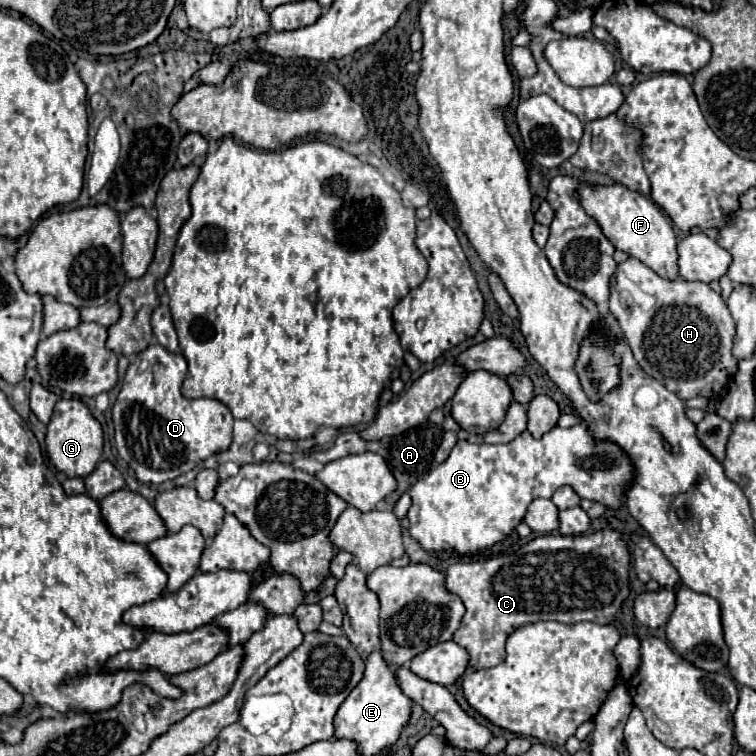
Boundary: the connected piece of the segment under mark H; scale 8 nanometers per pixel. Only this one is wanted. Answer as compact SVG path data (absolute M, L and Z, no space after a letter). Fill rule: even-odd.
M629 257L617 267L609 311L639 367L679 399L697 395L717 399L737 373L739 361L731 353L735 321L727 303L707 283L685 279L667 281L639 259Z

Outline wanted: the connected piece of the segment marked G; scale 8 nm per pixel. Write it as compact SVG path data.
M61 399L57 401L51 423L47 425L45 443L49 459L59 471L67 473L67 477L87 477L103 453L103 429L81 399Z

